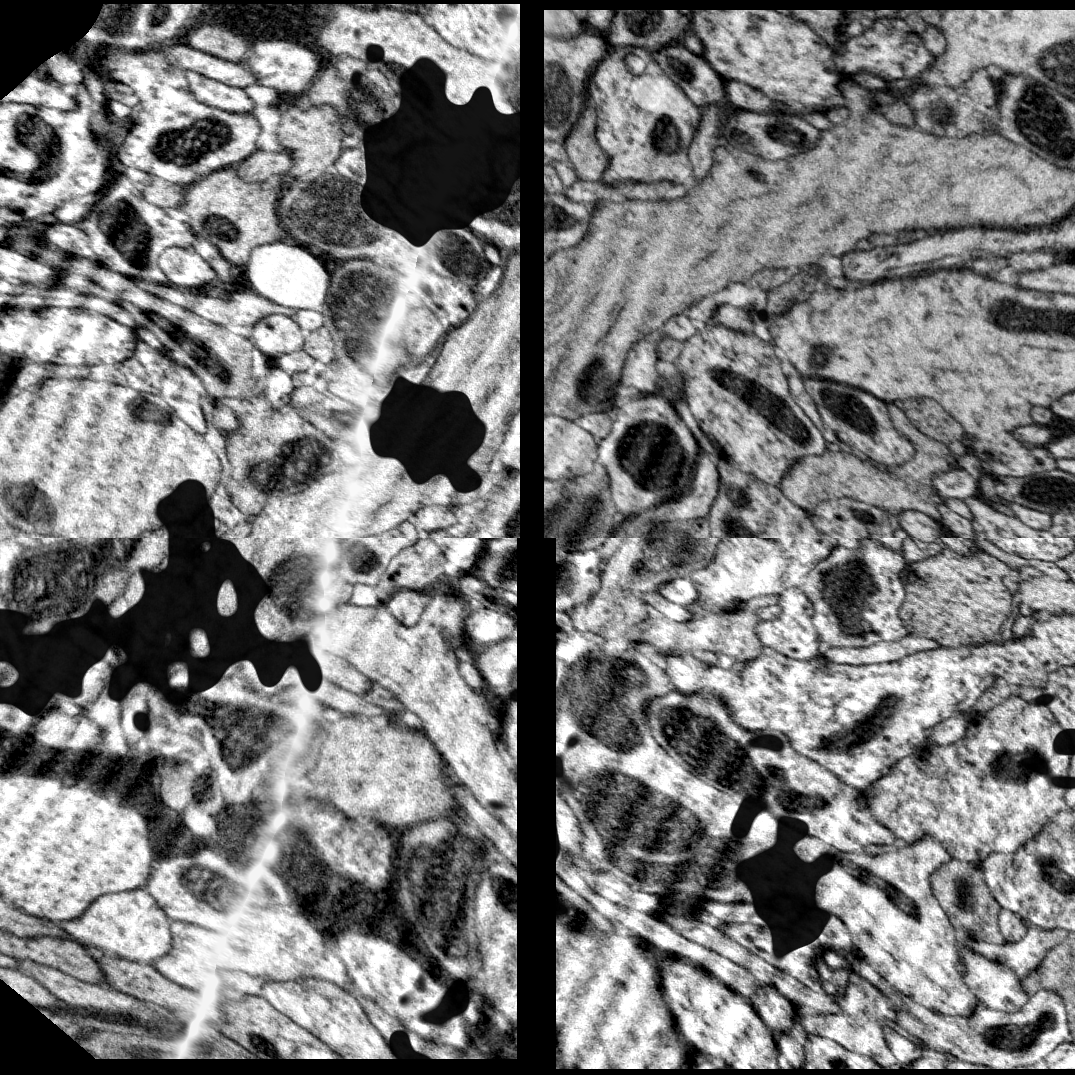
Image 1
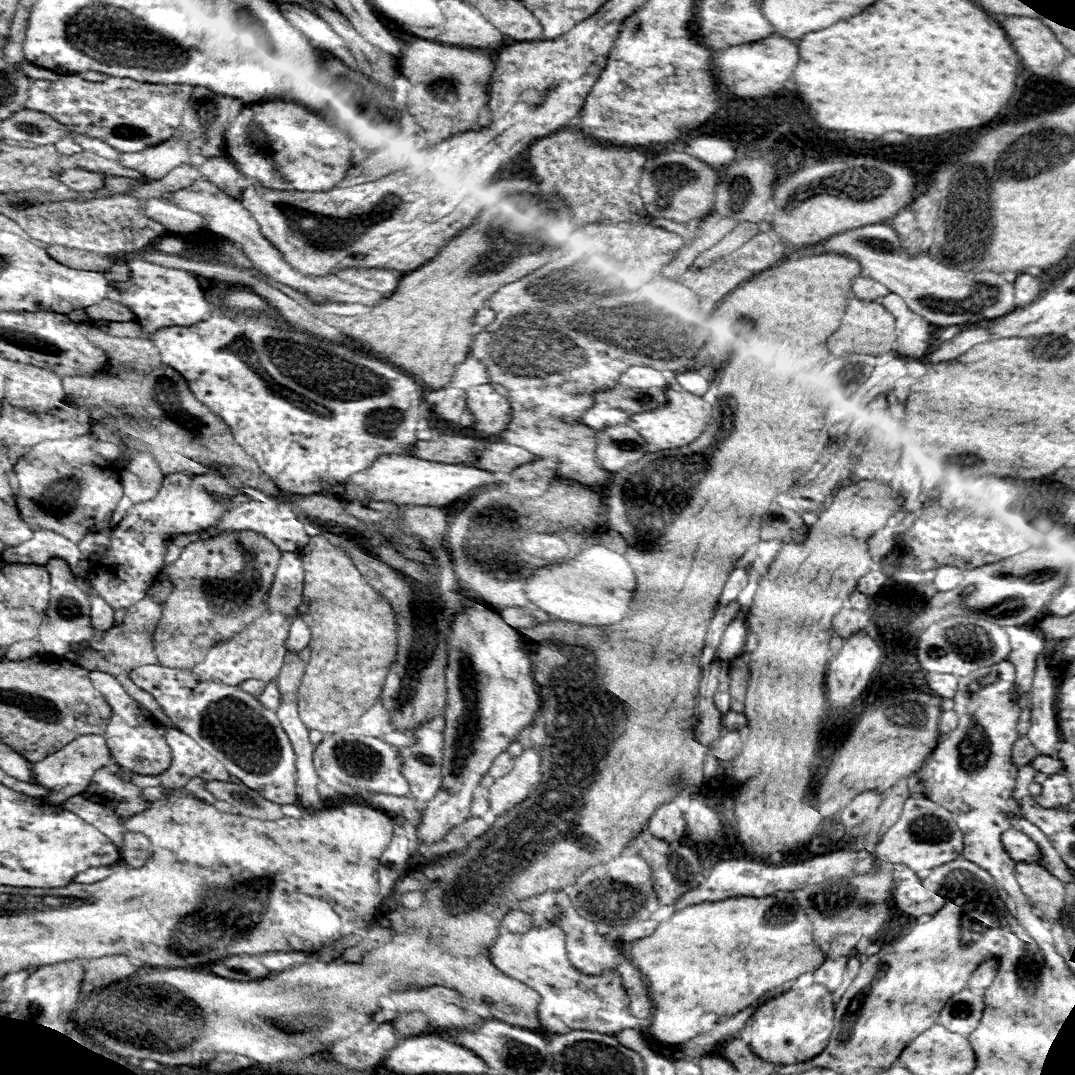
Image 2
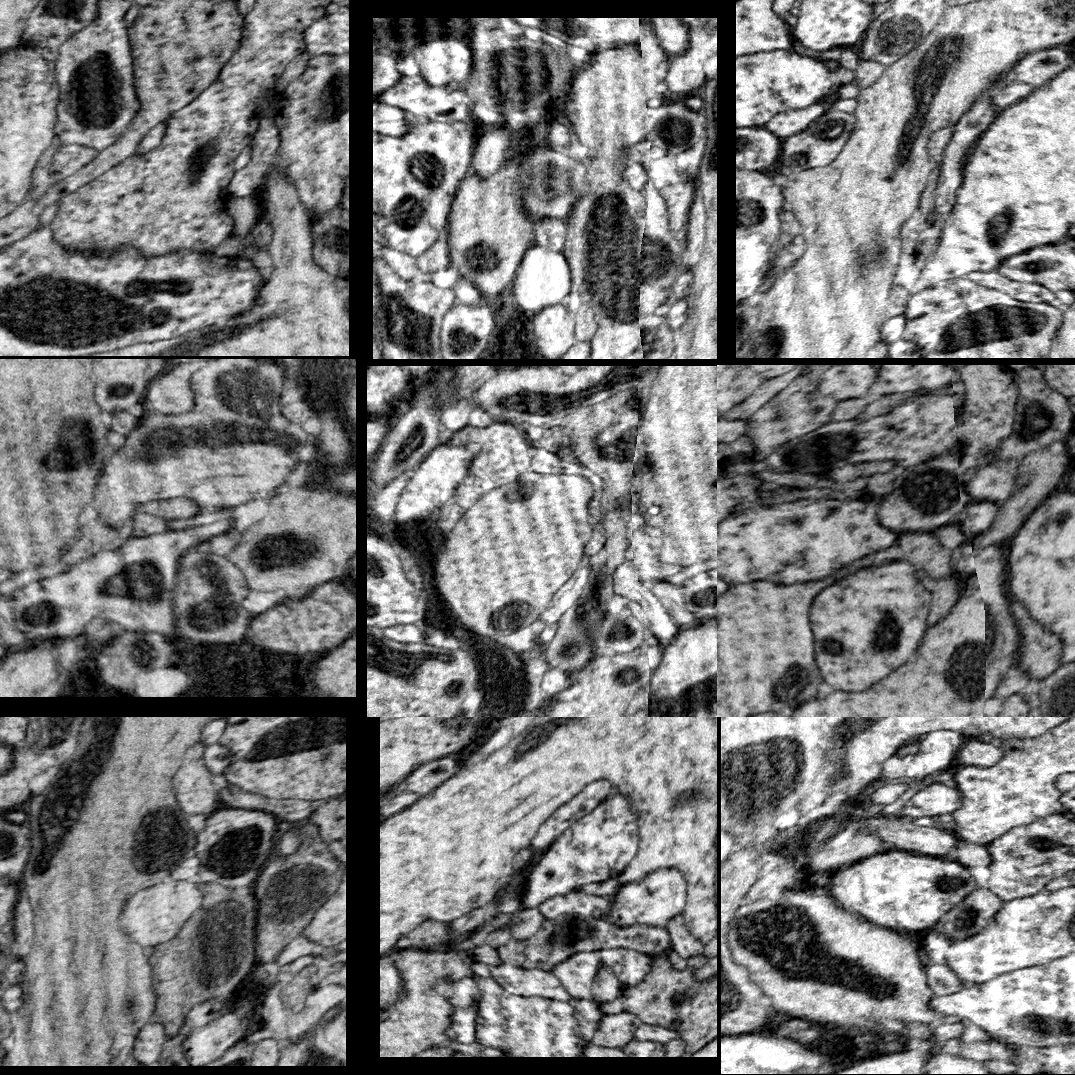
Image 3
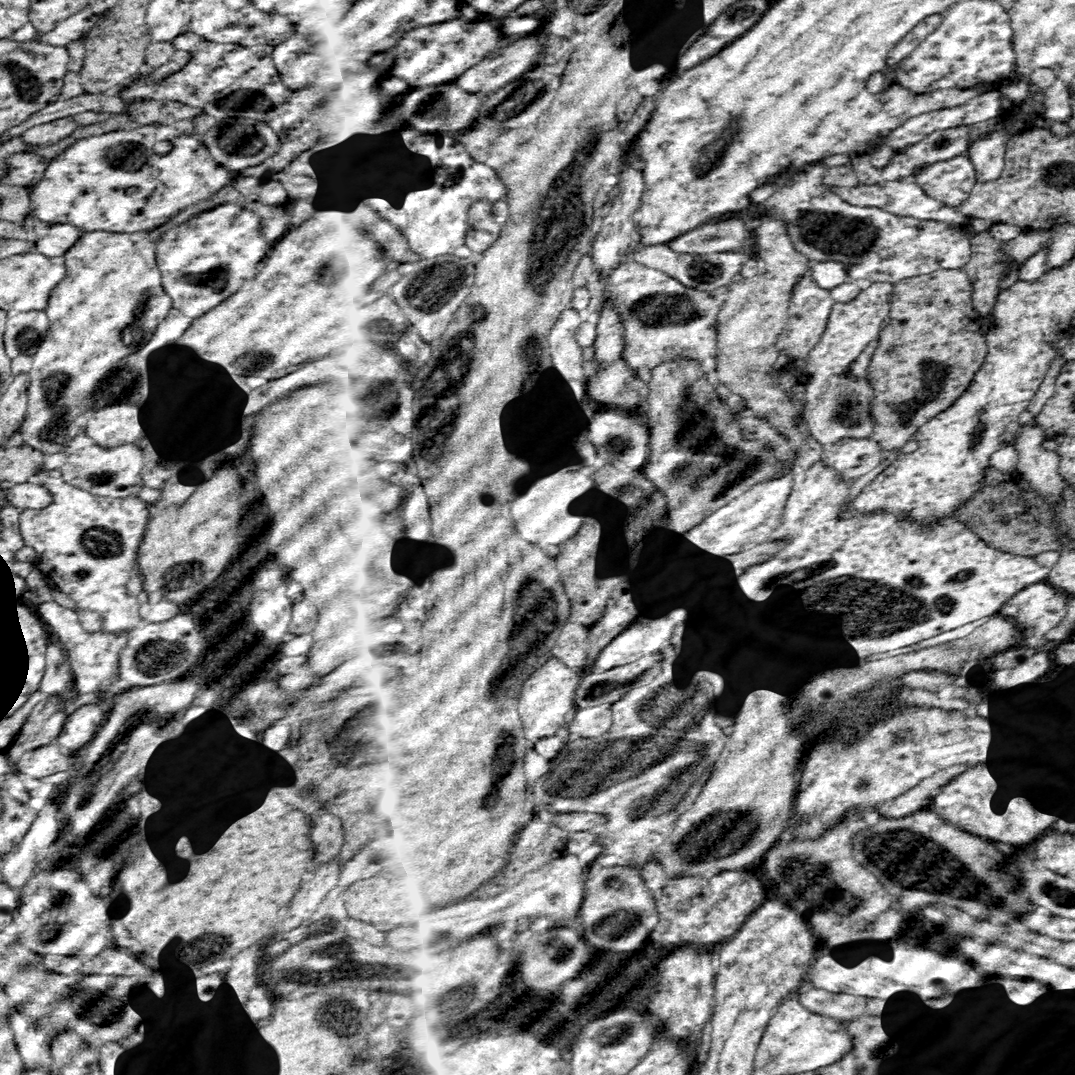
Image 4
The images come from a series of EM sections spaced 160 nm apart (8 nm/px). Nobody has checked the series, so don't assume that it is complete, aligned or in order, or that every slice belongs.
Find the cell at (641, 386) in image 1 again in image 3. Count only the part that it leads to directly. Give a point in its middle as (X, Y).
(193, 782)

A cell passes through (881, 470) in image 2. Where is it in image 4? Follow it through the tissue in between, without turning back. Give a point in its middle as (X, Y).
(328, 834)

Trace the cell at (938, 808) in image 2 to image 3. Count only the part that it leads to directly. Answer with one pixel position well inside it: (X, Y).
(415, 96)

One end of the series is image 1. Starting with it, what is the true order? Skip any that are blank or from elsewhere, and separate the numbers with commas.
1, 3, 4, 2

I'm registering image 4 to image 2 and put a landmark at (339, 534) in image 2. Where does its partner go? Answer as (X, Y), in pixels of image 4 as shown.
(762, 455)

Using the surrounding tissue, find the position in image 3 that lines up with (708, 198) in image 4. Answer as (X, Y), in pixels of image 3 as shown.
(1012, 228)

